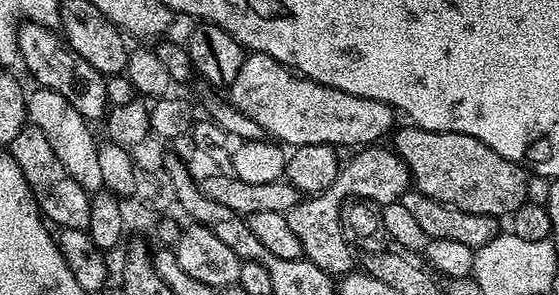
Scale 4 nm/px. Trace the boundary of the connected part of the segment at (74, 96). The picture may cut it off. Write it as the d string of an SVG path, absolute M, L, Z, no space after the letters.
M25 23L22 26L17 29L19 61L22 66L25 64L26 71L37 80L36 84L43 89L59 91L59 95L63 95L63 99L67 99L67 103L71 103L71 107L75 107L75 111L79 111L86 122L100 122L110 108L105 86L106 74L95 71L95 67L74 53L52 28L36 23Z

